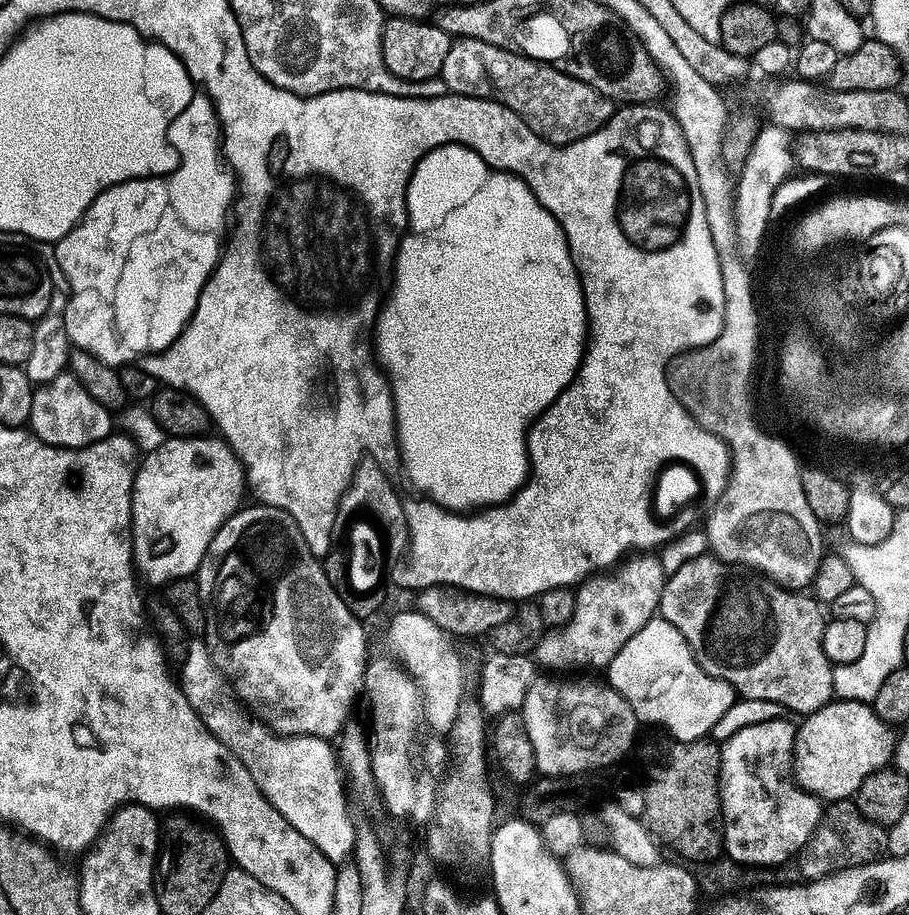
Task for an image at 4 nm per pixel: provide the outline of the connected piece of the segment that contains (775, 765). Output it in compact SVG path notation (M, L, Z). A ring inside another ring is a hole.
M788 718L749 726L720 749L720 791L724 797L724 851L727 859L750 868L793 863L814 838L826 817L825 805L796 781L797 725Z

